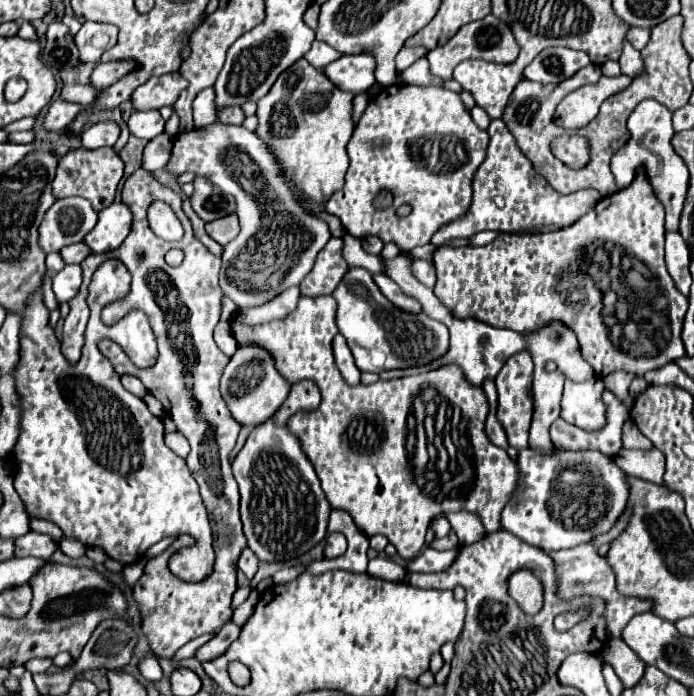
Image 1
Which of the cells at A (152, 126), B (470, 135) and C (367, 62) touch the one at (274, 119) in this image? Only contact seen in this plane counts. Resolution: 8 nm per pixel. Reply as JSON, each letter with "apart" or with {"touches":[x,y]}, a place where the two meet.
{"A":"apart","B":{"touches":[347,168]},"C":{"touches":[336,85]}}

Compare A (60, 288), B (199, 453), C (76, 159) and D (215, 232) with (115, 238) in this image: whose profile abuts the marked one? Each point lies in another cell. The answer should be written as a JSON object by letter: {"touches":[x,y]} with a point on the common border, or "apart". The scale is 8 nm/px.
{"A":"apart","B":{"touches":[128,233]},"C":{"touches":[105,208]},"D":"apart"}

